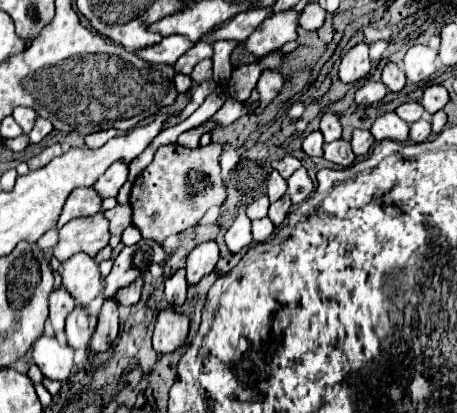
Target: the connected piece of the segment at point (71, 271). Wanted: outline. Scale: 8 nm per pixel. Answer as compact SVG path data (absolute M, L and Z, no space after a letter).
M74 255L62 263L62 283L80 305L88 305L100 295L100 269L88 255Z

